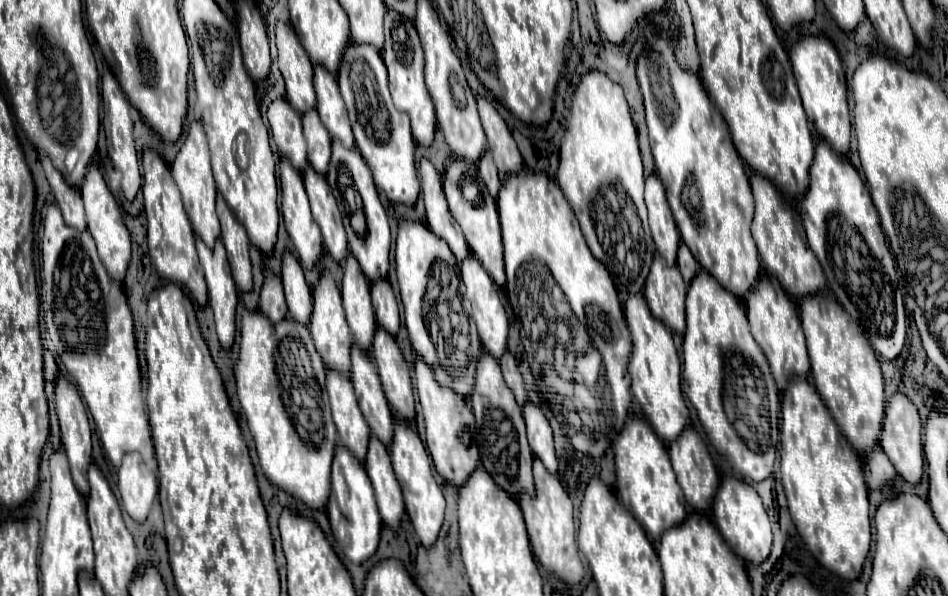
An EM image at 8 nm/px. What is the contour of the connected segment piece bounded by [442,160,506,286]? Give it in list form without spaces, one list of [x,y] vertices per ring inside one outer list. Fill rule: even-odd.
[[[450,160],[450,166],[448,166],[446,174],[444,174],[442,186],[444,186],[444,194],[446,194],[446,200],[448,200],[448,206],[450,206],[450,214],[460,224],[472,256],[480,260],[480,264],[490,274],[494,284],[504,286],[506,284],[506,274],[504,274],[504,260],[502,260],[502,232],[500,232],[500,218],[498,218],[496,202],[494,202],[494,198],[488,192],[482,192],[482,200],[480,200],[478,206],[470,204],[464,198],[462,188],[460,188],[460,180],[462,180],[466,170],[468,170],[468,164],[464,164],[462,160]]]

